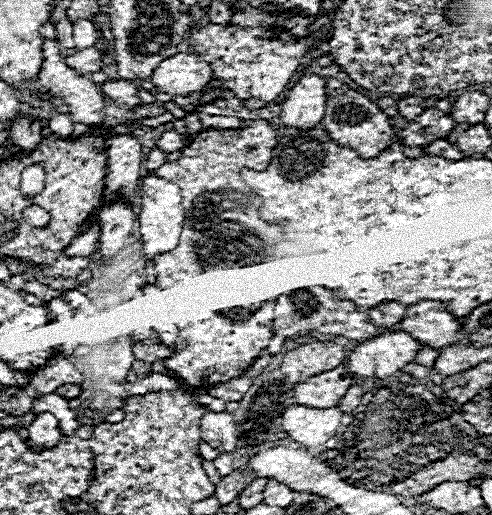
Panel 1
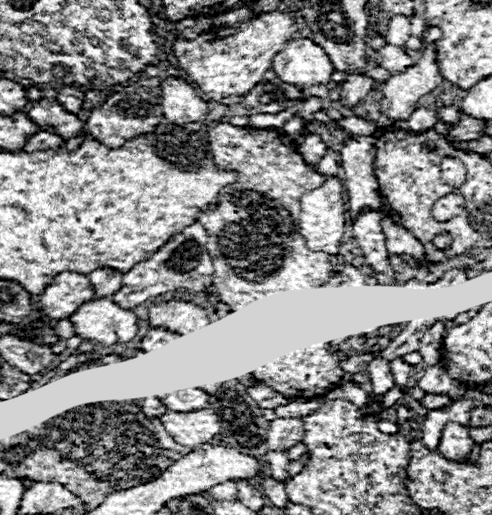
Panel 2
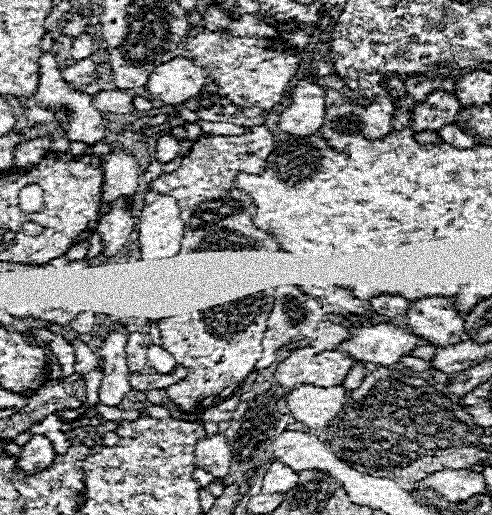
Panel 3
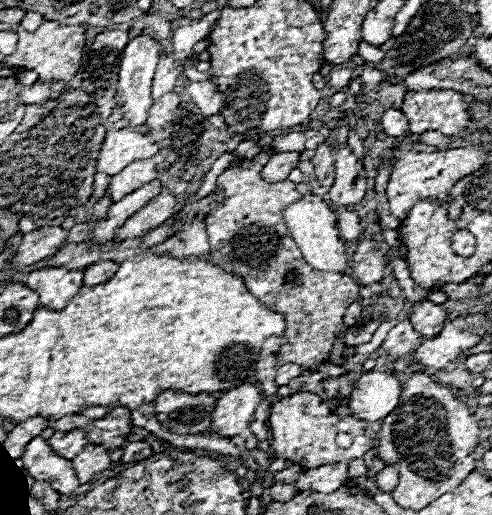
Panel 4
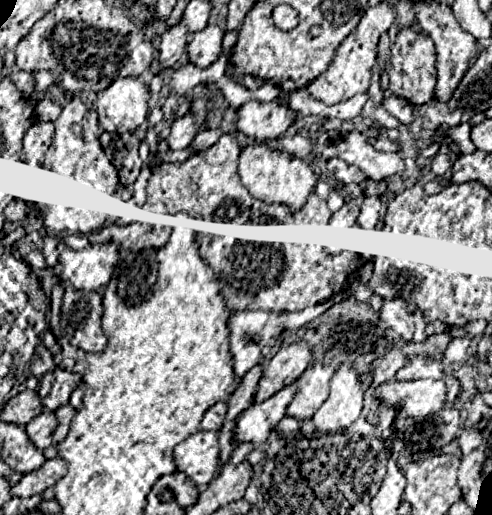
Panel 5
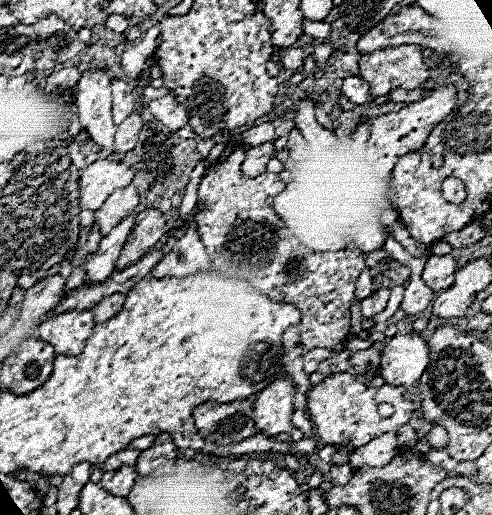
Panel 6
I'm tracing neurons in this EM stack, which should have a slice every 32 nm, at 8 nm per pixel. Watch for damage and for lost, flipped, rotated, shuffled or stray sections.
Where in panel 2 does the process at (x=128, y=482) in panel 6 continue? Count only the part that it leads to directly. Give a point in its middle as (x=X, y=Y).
(x=11, y=131)

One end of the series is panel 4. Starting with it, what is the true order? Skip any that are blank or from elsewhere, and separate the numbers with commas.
4, 6, 5, 3, 1, 2

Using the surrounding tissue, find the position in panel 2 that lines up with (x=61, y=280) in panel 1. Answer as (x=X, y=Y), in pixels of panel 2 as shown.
(x=425, y=273)

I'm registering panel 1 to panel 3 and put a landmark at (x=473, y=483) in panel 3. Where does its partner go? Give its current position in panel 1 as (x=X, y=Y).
(x=472, y=494)

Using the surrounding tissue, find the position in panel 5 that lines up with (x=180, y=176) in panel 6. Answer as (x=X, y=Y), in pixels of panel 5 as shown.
(x=334, y=315)

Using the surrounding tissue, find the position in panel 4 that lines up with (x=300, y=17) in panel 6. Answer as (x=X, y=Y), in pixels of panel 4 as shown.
(x=358, y=38)

